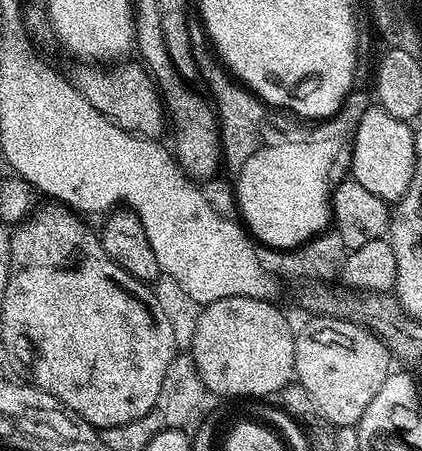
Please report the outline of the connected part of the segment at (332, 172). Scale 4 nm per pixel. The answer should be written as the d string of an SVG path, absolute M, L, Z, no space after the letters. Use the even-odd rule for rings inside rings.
M366 92L363 97L354 97L349 93L352 101L344 100L348 109L341 105L335 115L340 119L336 119L336 169L272 169L272 165L264 165L264 153L258 151L235 174L234 196L239 216L244 216L243 224L259 244L291 250L325 232L330 223L332 190L349 176L352 167L348 145L354 147L358 123L362 123L362 115L368 110L364 105L367 95ZM352 105L360 105L360 109L352 109Z

